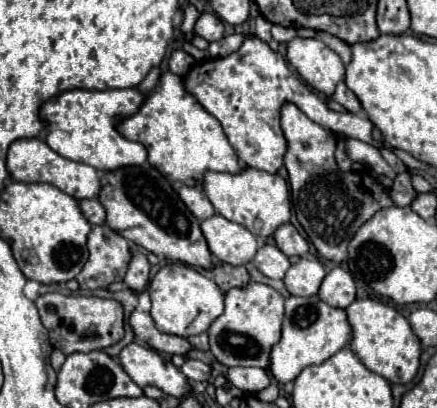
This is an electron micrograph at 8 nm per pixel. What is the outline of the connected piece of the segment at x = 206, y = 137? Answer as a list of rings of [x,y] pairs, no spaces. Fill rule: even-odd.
[[[161,74],[159,84],[151,90],[141,108],[117,122],[117,132],[127,140],[141,140],[147,148],[147,160],[167,180],[201,180],[207,170],[213,172],[241,172],[235,150],[215,116],[211,116],[197,98],[185,90],[183,78],[177,74]]]

